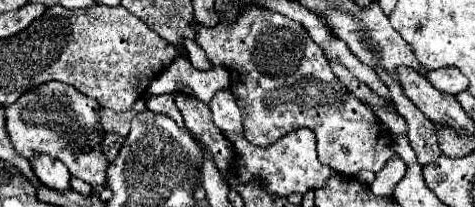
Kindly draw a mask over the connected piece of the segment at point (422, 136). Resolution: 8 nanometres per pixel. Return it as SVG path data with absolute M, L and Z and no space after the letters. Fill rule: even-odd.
M382 67L376 69L378 77L386 83L386 87L390 89L394 107L398 107L398 113L404 115L406 123L408 123L408 139L418 155L420 165L426 165L430 161L434 161L436 157L440 157L440 149L438 149L438 141L436 141L436 131L434 131L434 123L430 119L426 119L418 107L414 107L414 103L410 103L404 95L402 95L402 87L398 87L398 81L388 75Z

